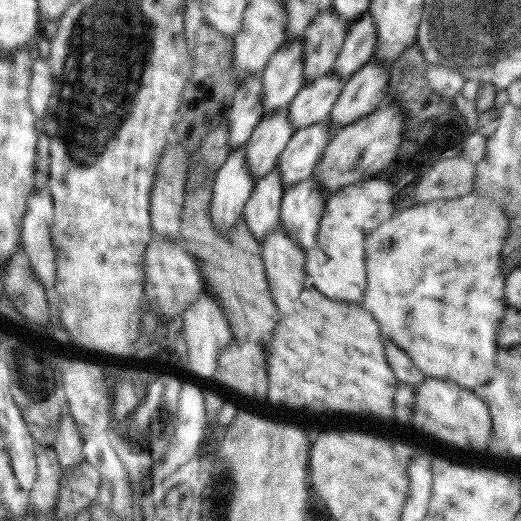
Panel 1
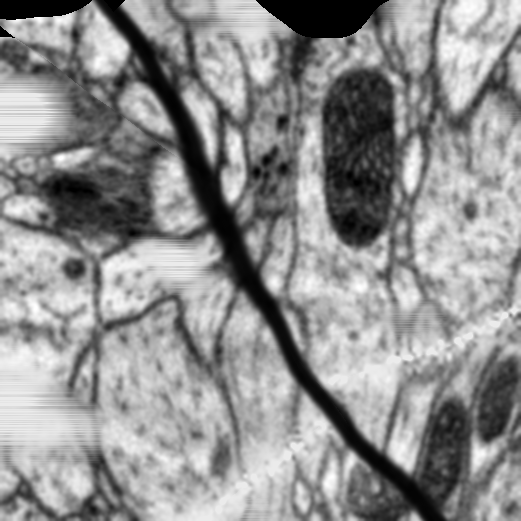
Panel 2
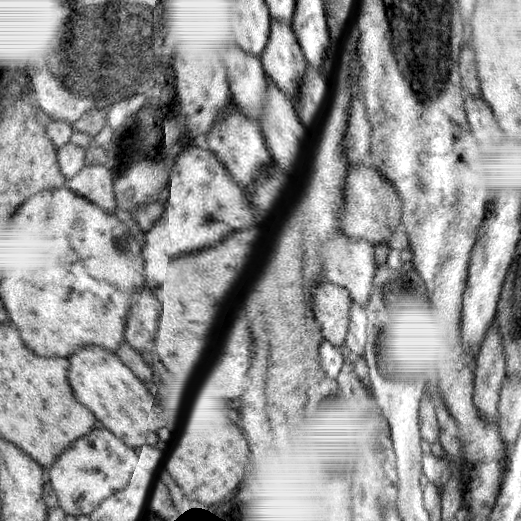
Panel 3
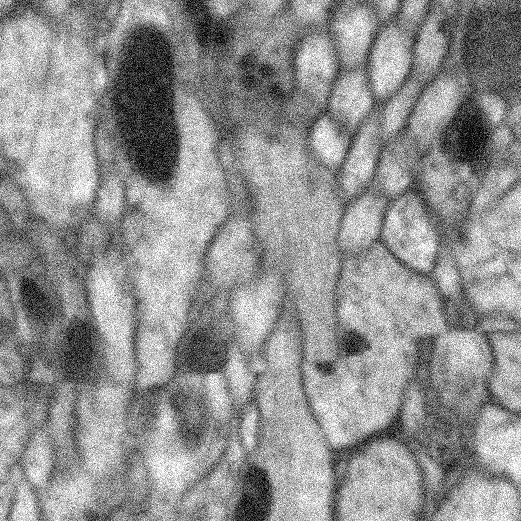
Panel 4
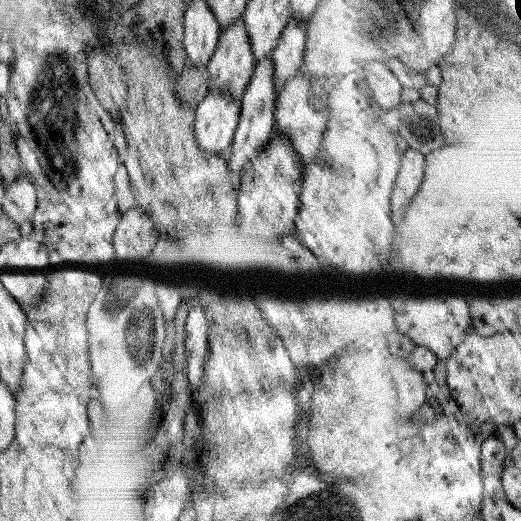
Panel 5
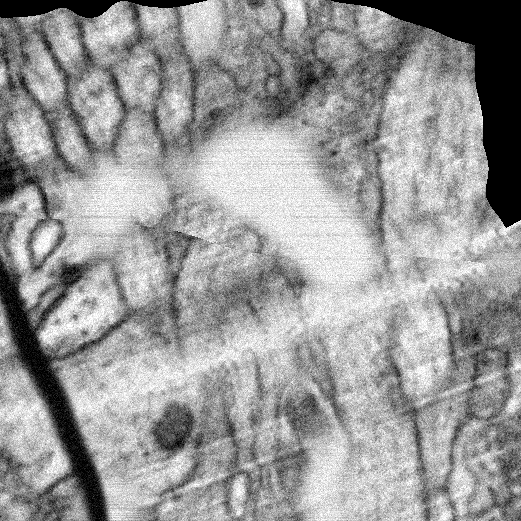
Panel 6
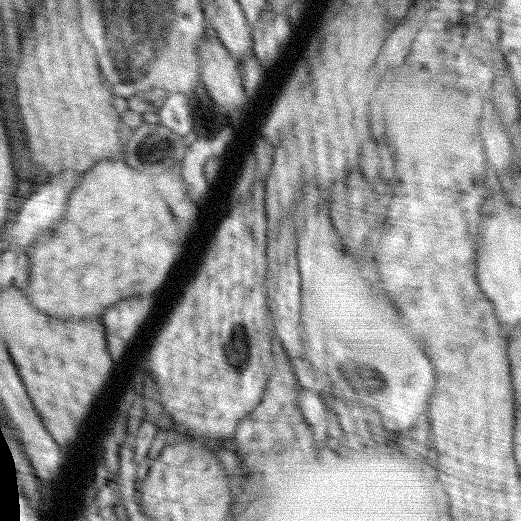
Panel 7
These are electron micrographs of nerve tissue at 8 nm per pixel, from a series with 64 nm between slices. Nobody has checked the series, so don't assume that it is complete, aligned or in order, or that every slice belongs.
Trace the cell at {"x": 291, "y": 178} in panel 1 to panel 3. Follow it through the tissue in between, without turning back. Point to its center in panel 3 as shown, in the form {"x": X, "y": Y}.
{"x": 247, "y": 77}

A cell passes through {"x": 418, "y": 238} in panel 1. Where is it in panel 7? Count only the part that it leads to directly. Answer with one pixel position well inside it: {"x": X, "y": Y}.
{"x": 107, "y": 249}

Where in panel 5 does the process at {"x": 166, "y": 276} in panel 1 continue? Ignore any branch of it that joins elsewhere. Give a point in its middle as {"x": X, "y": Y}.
{"x": 134, "y": 237}

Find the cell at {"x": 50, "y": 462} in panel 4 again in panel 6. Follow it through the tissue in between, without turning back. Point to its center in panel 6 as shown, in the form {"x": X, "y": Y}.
{"x": 442, "y": 518}

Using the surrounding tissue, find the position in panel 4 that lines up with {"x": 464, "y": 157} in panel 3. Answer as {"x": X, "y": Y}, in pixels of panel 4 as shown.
{"x": 138, "y": 235}

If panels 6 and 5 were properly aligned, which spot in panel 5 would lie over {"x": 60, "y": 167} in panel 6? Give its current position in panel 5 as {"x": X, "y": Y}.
{"x": 307, "y": 63}

